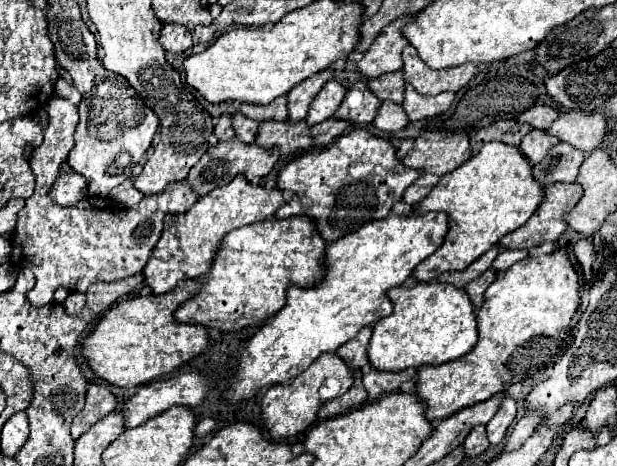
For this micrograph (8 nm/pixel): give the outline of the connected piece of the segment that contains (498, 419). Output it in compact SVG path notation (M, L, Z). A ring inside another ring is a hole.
M504 395L498 413L486 425L486 433L492 445L498 445L506 437L506 431L512 425L514 417L516 417L516 401L510 395Z

